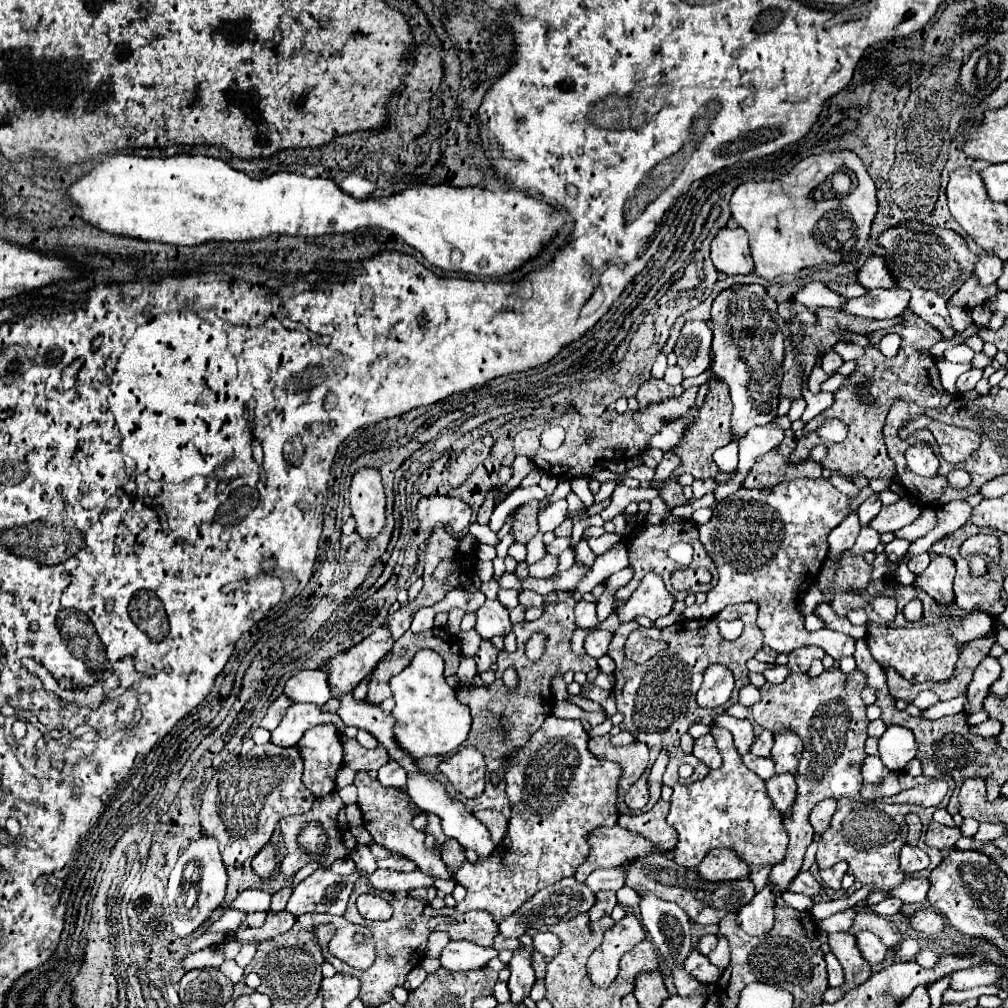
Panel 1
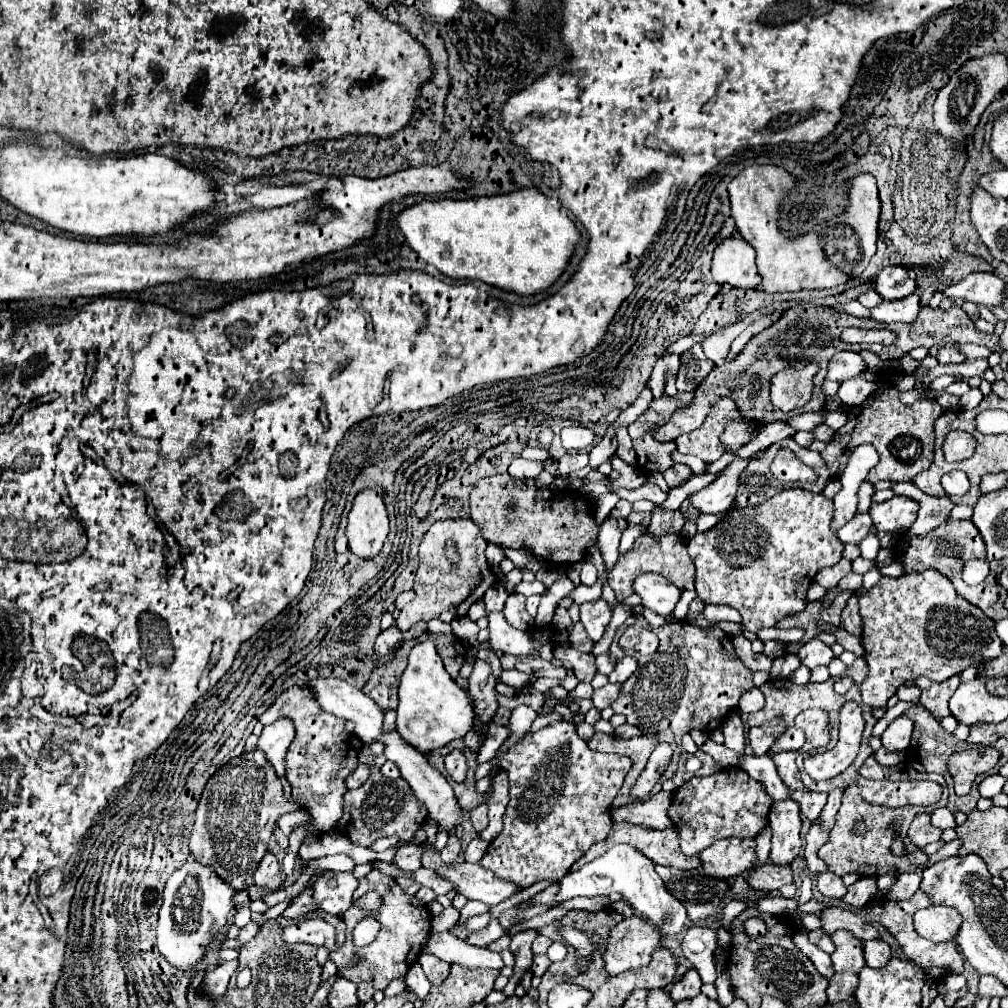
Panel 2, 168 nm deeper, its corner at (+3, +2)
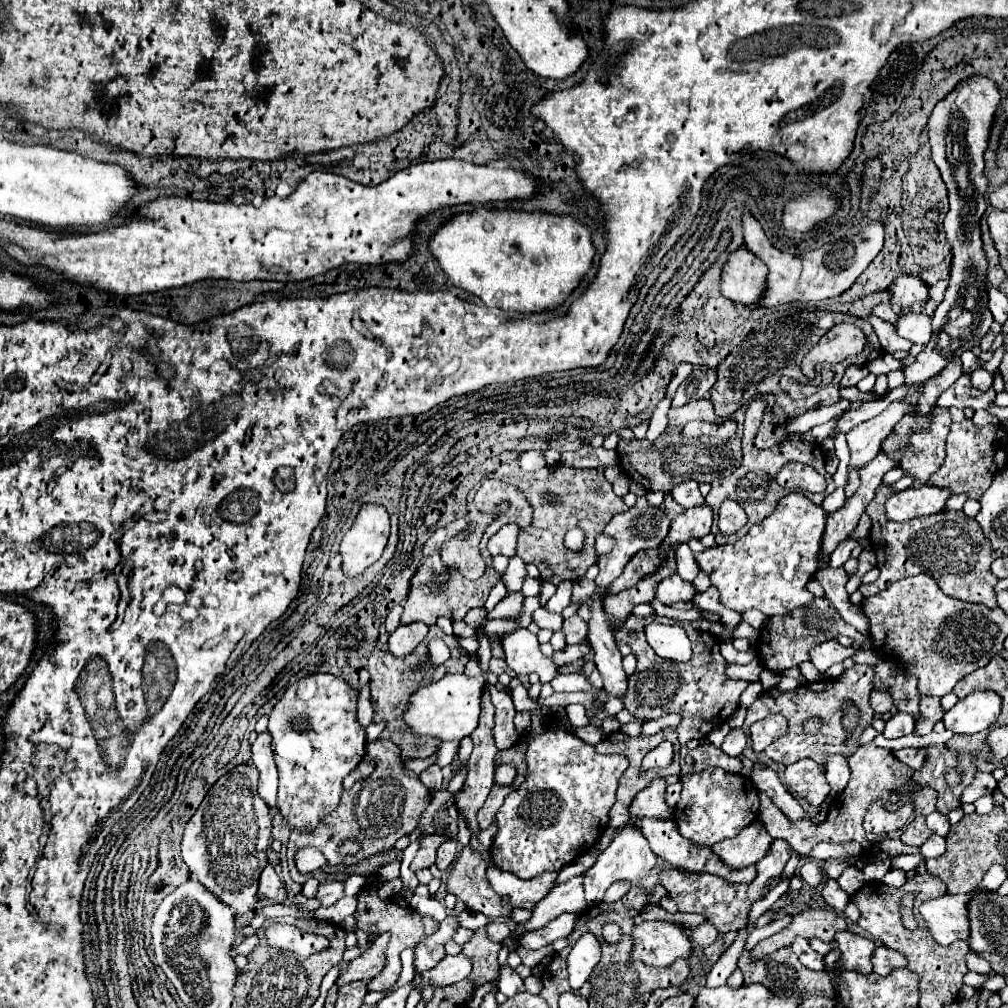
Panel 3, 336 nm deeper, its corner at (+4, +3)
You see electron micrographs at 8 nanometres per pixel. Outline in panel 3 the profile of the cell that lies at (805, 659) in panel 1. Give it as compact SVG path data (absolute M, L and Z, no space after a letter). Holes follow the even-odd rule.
M831 639L831 641L825 641L825 643L817 645L815 649L811 649L809 657L811 657L811 663L813 663L821 673L825 673L833 663L841 663L843 659L853 657L853 653L855 653L853 647L843 647L843 645L839 645L835 639Z

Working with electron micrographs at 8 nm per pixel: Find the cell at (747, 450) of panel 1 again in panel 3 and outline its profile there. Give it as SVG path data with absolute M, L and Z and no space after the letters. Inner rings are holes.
M839 401L831 407L819 407L819 409L813 409L813 411L807 411L795 419L789 419L785 423L785 431L787 433L805 433L809 431L811 427L815 425L821 425L821 423L827 423L831 417L843 413L845 409L849 407L849 401Z

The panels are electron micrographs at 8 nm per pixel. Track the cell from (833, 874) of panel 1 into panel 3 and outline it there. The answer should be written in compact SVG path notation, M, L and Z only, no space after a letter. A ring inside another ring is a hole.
M827 879L823 883L821 895L827 901L827 905L831 905L835 911L843 911L845 905L847 905L847 901L849 901L849 895L839 887L839 883L835 879Z

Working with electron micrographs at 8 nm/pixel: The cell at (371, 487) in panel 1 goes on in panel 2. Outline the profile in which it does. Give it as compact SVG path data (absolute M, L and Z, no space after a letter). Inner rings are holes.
M362 490L348 514L348 548L358 558L374 558L388 536L388 514L382 498L374 490Z

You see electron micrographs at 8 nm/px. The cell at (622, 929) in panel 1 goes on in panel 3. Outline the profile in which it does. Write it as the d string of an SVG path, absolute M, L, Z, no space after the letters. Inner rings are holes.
M643 921L631 931L631 959L647 967L671 965L677 957L691 955L691 941L685 931L667 921Z

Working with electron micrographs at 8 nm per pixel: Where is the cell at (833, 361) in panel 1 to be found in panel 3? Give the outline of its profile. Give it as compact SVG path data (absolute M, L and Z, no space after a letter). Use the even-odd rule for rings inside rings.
M849 365L843 379L841 379L841 385L857 385L865 375L869 375L867 367L865 365Z

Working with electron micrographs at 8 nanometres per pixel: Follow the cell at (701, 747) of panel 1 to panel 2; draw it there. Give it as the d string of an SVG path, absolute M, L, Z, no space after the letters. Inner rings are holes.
M708 740L704 746L700 746L700 750L704 750L706 754L710 754L722 768L740 768L738 762L740 762L740 756L738 752L732 752L728 750L726 746L718 746L716 742Z

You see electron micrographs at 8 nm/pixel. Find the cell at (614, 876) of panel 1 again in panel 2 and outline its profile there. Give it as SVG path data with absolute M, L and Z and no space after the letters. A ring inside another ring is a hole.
M626 844L612 846L596 860L584 864L578 872L568 872L560 880L560 888L552 904L572 900L576 896L608 896L610 892L620 892L636 910L636 914L652 922L660 932L678 934L686 926L688 920L686 908L666 890L662 878L654 872L654 862L650 862L650 858L634 850L634 846L626 846Z

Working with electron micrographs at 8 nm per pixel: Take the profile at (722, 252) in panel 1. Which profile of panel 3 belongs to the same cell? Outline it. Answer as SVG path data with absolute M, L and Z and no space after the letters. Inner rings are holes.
M739 247L737 251L729 253L729 259L721 269L719 289L727 299L749 305L761 297L765 277L765 263L757 259L749 249Z

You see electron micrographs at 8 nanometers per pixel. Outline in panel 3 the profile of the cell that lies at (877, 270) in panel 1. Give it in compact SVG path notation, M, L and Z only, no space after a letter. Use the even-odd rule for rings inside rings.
M909 273L897 275L889 287L889 293L891 305L897 305L901 309L911 307L915 301L927 301L927 285L917 275Z

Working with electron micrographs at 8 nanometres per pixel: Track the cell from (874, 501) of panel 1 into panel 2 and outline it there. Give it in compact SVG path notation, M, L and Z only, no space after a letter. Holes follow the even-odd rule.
M858 514L846 526L842 526L836 536L842 544L860 544L870 530L872 530L870 514Z

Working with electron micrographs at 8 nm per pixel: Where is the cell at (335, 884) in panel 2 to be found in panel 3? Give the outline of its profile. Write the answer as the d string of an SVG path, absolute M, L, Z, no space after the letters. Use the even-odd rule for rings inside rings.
M351 875L351 877L345 879L343 885L345 885L345 895L357 895L357 893L363 889L365 879L359 877L359 875Z

